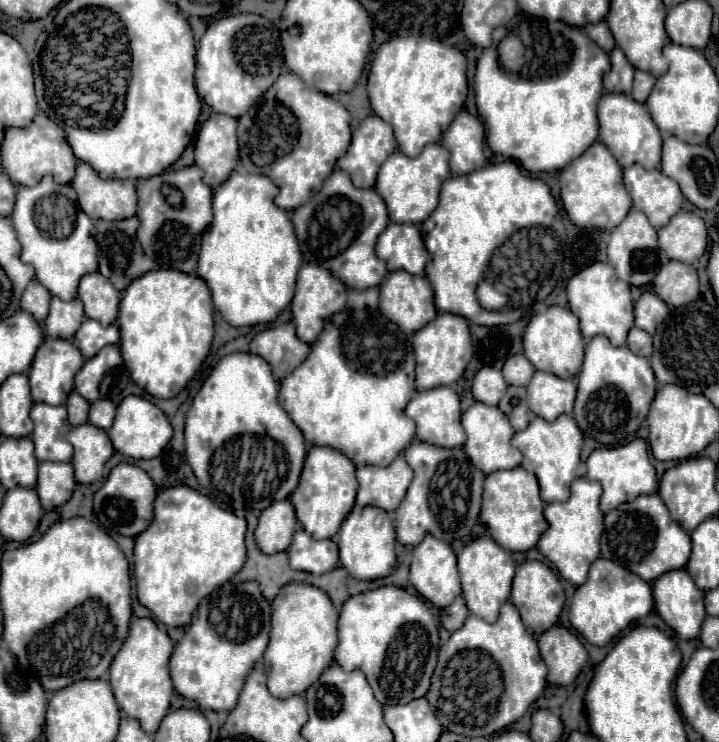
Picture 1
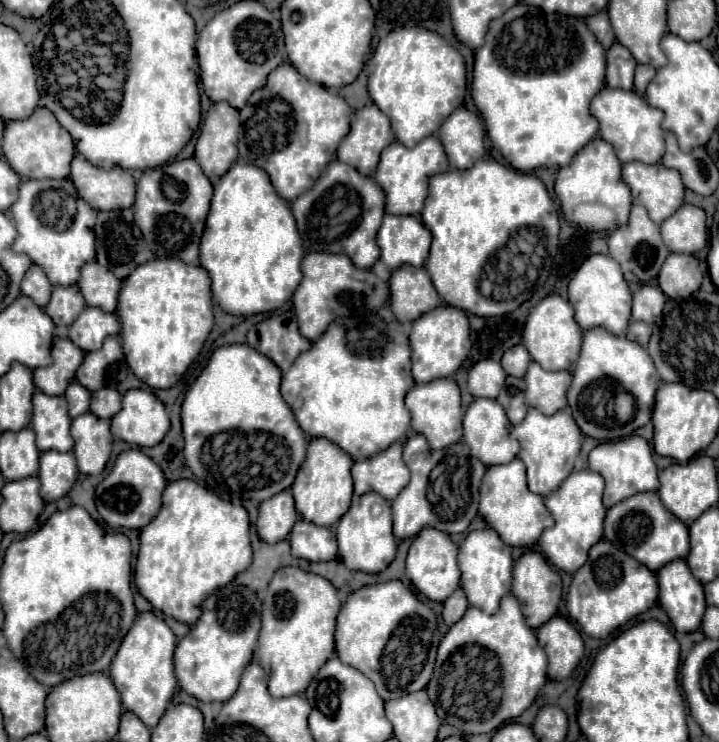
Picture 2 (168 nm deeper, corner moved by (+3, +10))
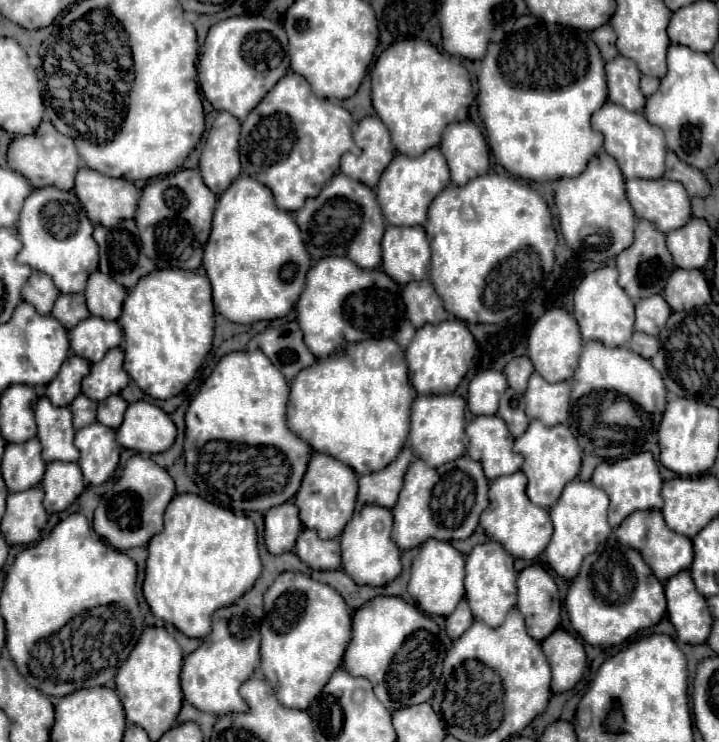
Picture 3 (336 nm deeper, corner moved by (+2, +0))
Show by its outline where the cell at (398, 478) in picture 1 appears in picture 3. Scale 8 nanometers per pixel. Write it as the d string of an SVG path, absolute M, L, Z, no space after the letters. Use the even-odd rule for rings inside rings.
M403 447L397 455L395 463L389 463L383 471L361 475L359 477L359 495L357 501L375 503L381 507L395 507L399 499L399 491L403 489L403 475L413 461L413 451L409 447Z

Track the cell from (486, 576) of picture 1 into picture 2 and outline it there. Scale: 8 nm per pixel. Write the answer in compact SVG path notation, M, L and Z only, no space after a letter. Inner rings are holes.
M486 527L480 531L472 531L462 543L458 553L458 565L462 571L462 589L466 591L468 603L472 607L482 609L484 613L496 613L500 607L500 599L510 593L510 581L512 581L512 551L510 545L506 545L494 529Z

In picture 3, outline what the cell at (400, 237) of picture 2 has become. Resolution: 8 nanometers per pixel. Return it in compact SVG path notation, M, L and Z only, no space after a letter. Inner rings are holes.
M387 225L383 243L383 271L399 285L425 279L429 265L429 239L423 227L395 227Z

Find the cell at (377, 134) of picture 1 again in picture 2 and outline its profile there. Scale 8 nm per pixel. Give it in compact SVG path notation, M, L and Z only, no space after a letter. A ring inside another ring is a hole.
M368 105L356 111L350 133L338 147L338 159L370 177L378 167L382 149L392 141L394 133L390 129L390 119L376 105Z

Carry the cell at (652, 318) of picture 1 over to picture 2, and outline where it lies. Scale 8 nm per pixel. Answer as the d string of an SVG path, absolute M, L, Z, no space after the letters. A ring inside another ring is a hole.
M644 285L636 295L634 295L634 305L632 305L632 319L634 321L644 321L644 323L654 323L664 309L666 297L662 289L654 285Z

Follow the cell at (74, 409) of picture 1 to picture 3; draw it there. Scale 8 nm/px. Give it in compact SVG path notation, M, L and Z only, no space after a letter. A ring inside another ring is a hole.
M79 395L79 397L71 403L73 427L79 429L79 427L85 427L85 425L95 423L95 409L97 409L97 403L95 403L95 401L87 399L85 395Z

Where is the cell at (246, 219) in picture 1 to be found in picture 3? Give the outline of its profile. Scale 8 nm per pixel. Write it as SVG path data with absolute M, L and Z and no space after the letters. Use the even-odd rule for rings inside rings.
M241 175L217 203L203 267L213 287L215 311L231 323L251 325L285 317L293 309L311 259L293 215L275 205L273 193L263 183Z

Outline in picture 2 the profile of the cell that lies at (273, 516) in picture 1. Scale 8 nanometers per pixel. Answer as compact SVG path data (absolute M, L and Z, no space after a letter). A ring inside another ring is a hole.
M286 489L282 493L276 493L274 497L266 499L260 503L260 513L258 513L258 535L268 541L268 543L278 543L284 541L296 523L298 513L294 509L294 499L292 493Z

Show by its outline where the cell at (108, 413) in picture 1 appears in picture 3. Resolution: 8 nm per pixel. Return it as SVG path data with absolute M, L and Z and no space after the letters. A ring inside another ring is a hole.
M111 395L111 399L103 399L103 403L99 403L97 421L111 429L117 429L123 421L125 409L127 409L127 401L121 395Z

